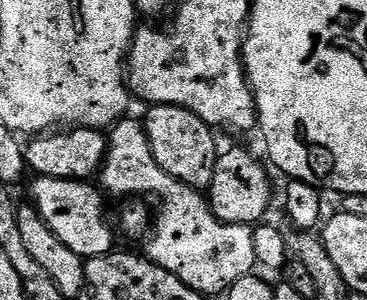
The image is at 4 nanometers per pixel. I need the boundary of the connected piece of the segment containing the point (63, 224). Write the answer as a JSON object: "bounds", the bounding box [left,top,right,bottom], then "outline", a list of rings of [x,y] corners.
{"bounds":[31,177,113,258],"outline":[[[36,177],[32,185],[31,204],[42,215],[46,227],[82,258],[103,257],[113,252],[112,233],[104,222],[104,201],[101,190],[88,181],[63,181],[53,177]]]}

